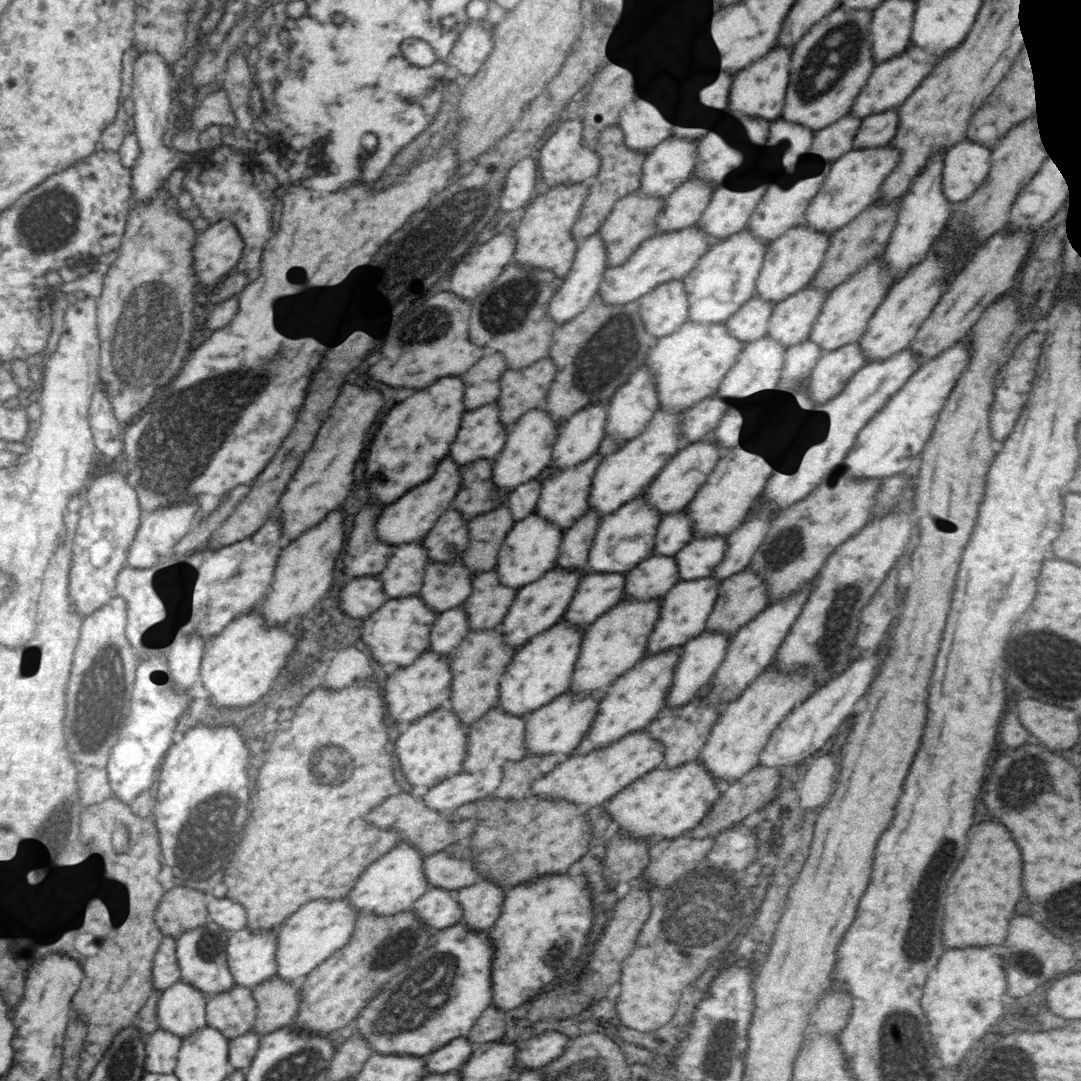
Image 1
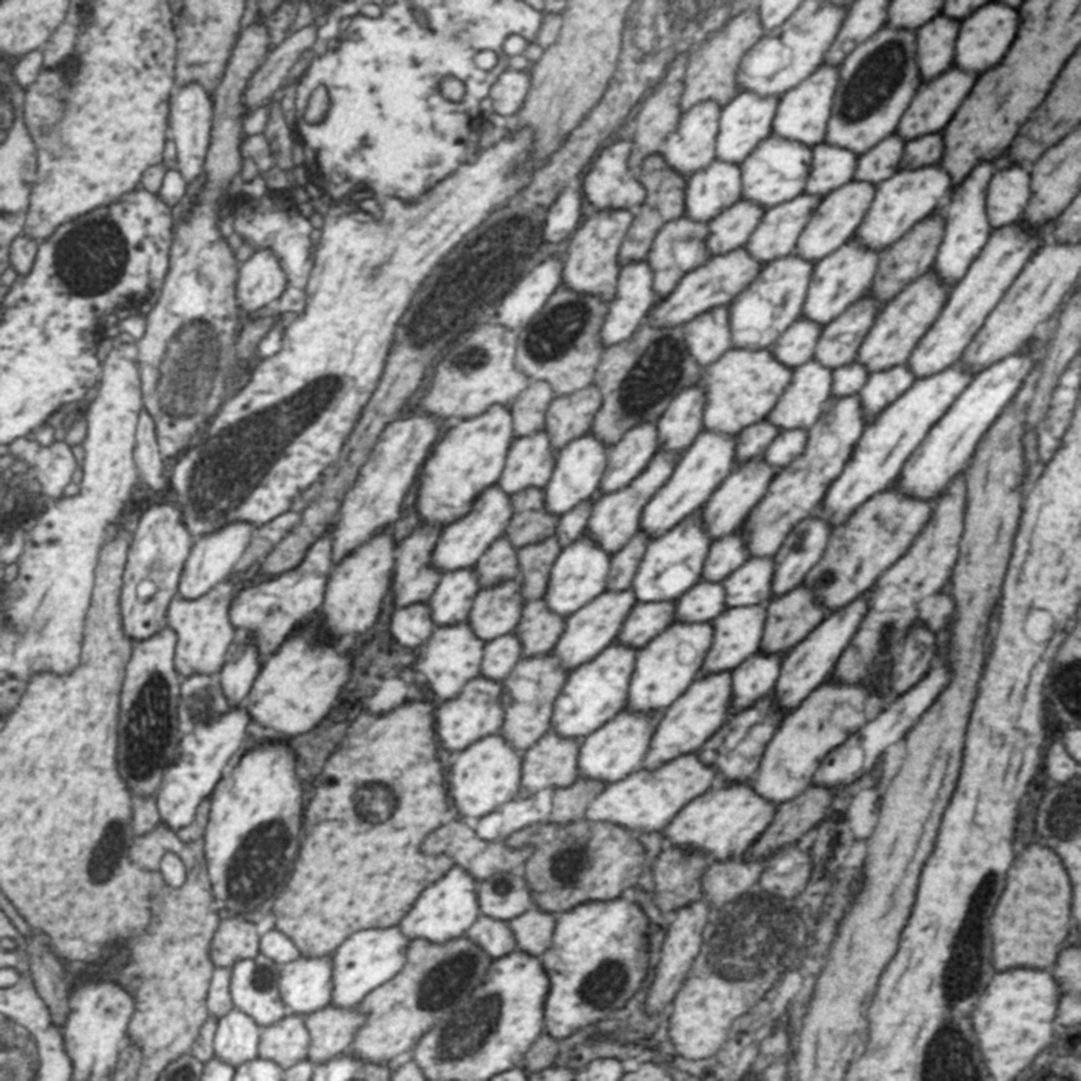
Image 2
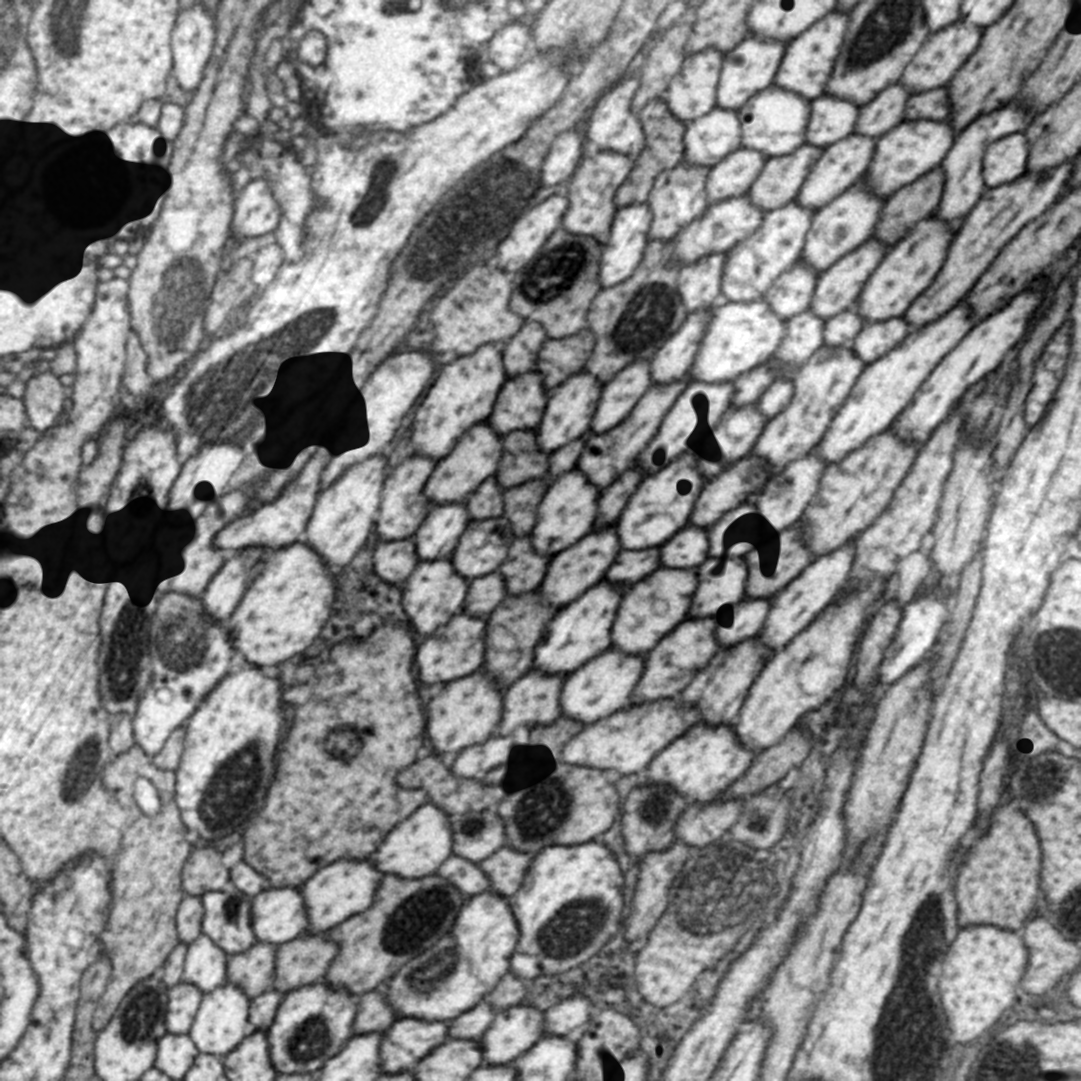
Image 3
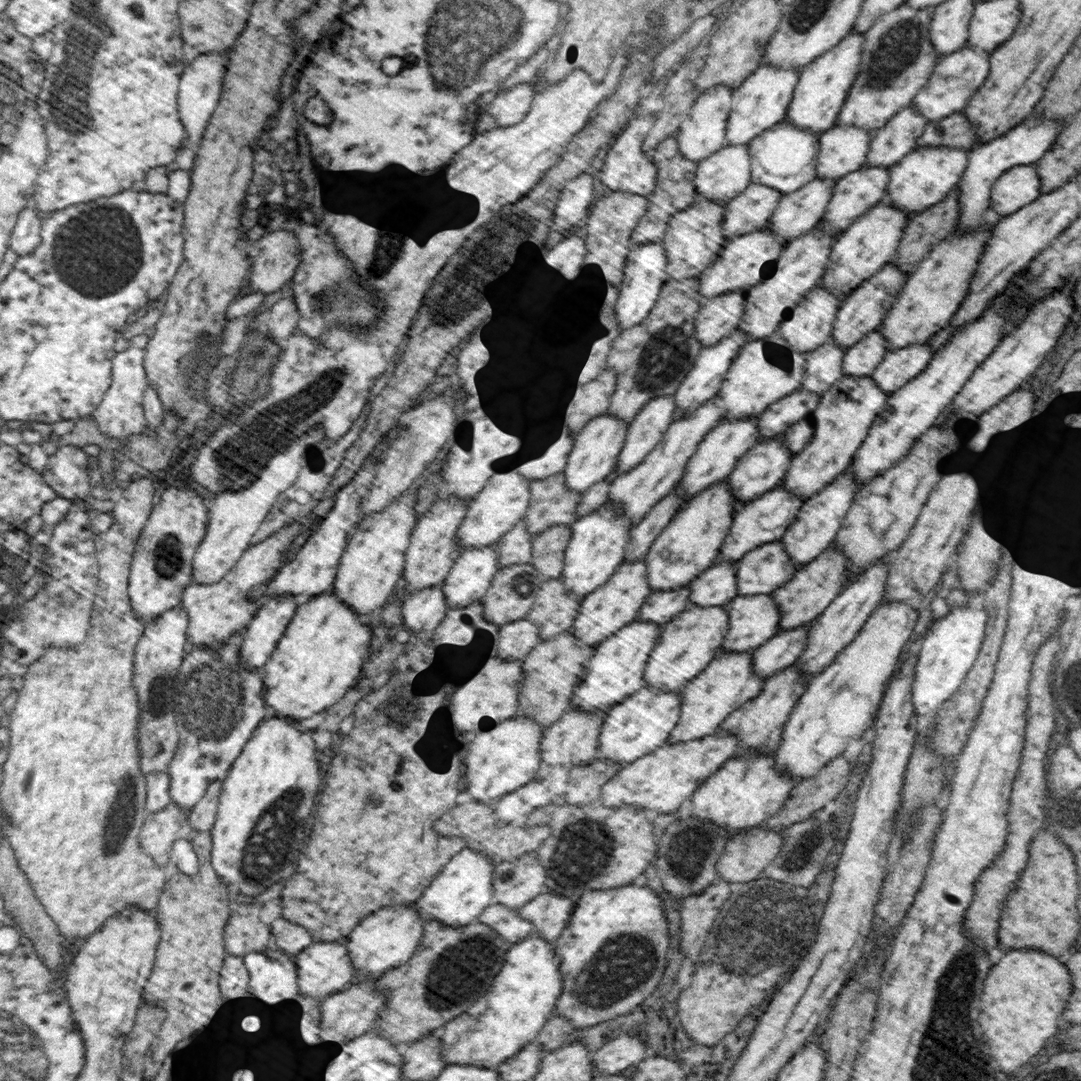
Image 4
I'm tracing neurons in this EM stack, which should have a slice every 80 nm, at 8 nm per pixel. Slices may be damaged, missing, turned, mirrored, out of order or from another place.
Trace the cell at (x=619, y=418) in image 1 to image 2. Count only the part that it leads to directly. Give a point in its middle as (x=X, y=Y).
(x=681, y=424)

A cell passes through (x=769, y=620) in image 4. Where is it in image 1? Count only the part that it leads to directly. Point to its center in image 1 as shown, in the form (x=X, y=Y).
(x=685, y=609)

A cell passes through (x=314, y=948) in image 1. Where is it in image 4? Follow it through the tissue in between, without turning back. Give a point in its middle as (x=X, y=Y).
(x=388, y=939)

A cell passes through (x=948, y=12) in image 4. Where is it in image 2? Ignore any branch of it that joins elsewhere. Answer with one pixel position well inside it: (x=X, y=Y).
(x=936, y=42)

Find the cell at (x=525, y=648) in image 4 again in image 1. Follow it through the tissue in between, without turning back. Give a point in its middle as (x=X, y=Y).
(x=449, y=630)

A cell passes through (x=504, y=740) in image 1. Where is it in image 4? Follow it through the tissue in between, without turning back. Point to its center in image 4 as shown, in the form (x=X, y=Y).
(x=575, y=740)

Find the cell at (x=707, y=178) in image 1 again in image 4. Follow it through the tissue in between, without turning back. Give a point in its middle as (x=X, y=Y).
(x=784, y=158)

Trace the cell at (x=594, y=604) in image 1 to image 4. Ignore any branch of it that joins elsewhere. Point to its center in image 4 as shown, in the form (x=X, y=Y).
(x=660, y=607)

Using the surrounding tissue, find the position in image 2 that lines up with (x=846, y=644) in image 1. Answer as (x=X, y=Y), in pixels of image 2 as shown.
(x=889, y=675)

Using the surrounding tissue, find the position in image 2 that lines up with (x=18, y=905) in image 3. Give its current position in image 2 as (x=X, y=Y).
(x=55, y=977)

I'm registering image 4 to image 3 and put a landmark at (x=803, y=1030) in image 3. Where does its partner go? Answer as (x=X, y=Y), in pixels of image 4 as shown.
(x=844, y=1071)

